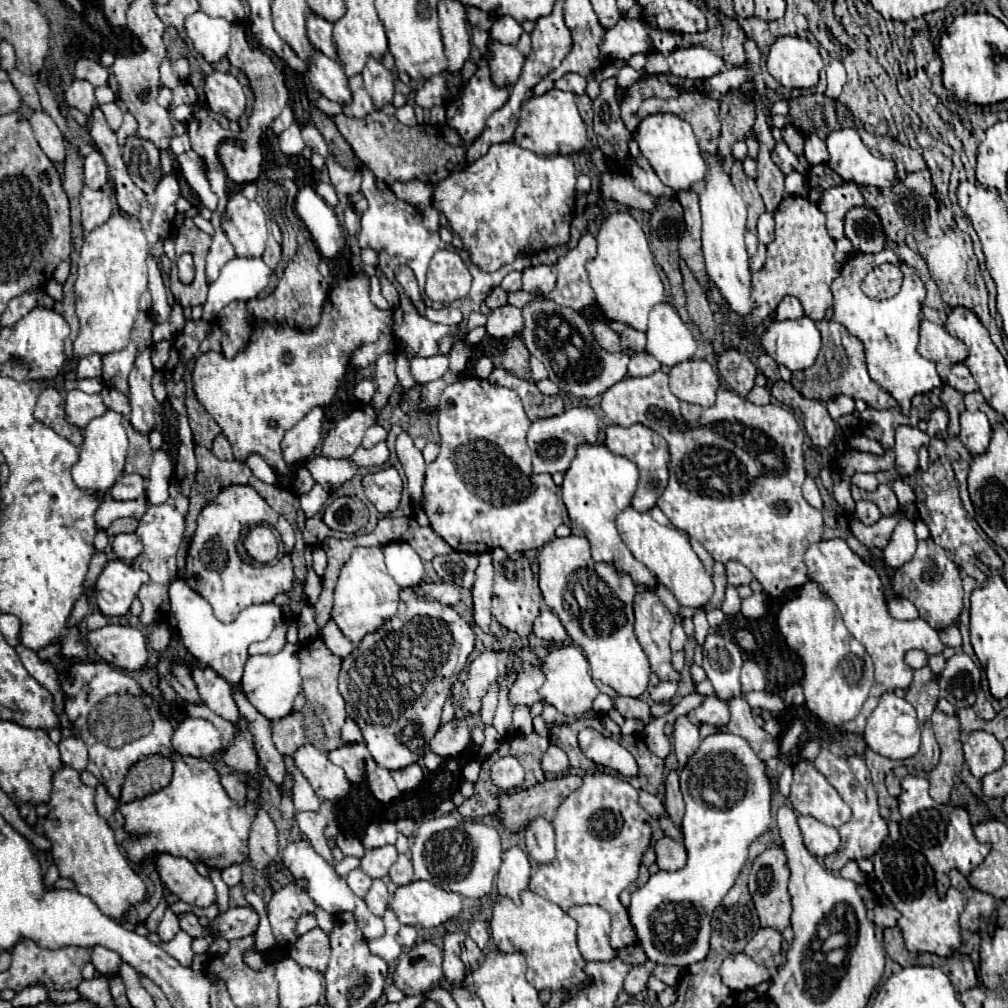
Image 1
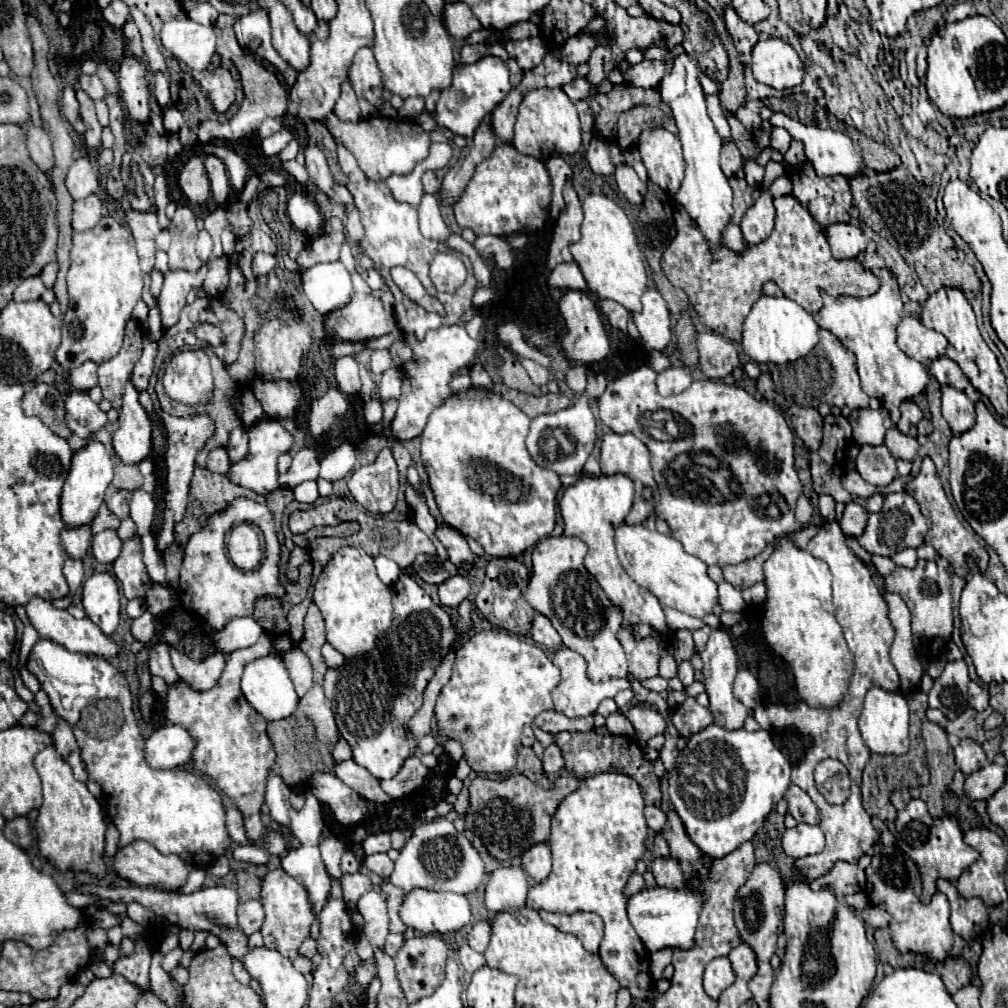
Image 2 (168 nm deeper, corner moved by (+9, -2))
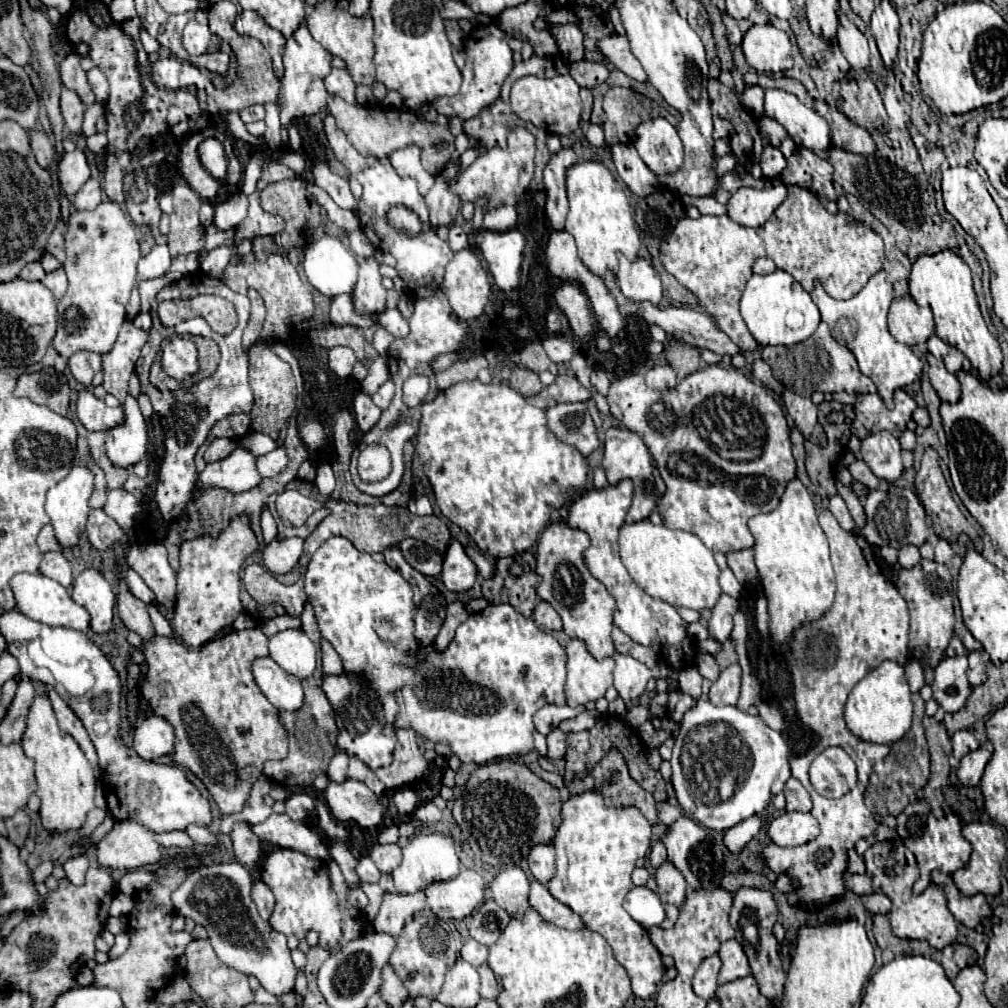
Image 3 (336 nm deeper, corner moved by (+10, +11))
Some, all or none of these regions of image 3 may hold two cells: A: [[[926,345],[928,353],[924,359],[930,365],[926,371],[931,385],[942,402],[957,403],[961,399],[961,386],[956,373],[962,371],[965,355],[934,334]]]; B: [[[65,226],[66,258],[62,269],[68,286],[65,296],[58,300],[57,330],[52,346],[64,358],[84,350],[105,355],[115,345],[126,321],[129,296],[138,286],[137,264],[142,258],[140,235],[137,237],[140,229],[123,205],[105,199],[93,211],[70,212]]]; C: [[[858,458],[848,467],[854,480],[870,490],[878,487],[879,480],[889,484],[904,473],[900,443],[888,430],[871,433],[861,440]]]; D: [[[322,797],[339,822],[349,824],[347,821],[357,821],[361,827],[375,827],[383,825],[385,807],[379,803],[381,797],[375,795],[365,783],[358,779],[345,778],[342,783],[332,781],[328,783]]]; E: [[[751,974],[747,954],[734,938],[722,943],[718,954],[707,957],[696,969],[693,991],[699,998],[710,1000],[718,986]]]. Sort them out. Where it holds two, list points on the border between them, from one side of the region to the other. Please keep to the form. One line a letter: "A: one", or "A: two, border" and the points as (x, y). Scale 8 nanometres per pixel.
A: two, border (928, 353), (930, 352), (950, 372), (955, 374)
B: one
C: two, border (858, 458), (868, 468), (879, 479)
D: one
E: two, border (718, 954), (721, 963), (717, 973), (717, 986)

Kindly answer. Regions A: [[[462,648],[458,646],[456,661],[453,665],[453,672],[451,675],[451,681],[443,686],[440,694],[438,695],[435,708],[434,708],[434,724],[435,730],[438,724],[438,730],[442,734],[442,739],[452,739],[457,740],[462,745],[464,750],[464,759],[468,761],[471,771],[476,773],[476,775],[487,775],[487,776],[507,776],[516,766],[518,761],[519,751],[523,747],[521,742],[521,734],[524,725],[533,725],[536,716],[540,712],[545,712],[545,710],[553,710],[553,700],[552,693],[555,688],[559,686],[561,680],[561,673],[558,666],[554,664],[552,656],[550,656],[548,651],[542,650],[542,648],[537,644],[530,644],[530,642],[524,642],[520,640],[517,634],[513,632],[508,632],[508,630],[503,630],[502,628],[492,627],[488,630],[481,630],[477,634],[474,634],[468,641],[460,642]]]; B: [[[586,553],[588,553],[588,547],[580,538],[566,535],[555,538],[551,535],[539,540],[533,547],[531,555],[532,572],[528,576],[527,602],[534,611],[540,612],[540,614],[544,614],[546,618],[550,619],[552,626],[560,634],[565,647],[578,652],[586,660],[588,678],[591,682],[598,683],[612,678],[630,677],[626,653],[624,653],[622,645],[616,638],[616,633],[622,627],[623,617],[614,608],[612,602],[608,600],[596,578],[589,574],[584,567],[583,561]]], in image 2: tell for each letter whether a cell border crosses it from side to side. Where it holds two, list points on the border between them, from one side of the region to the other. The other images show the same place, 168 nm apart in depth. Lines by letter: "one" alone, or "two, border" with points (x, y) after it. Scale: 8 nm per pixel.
A: one
B: one

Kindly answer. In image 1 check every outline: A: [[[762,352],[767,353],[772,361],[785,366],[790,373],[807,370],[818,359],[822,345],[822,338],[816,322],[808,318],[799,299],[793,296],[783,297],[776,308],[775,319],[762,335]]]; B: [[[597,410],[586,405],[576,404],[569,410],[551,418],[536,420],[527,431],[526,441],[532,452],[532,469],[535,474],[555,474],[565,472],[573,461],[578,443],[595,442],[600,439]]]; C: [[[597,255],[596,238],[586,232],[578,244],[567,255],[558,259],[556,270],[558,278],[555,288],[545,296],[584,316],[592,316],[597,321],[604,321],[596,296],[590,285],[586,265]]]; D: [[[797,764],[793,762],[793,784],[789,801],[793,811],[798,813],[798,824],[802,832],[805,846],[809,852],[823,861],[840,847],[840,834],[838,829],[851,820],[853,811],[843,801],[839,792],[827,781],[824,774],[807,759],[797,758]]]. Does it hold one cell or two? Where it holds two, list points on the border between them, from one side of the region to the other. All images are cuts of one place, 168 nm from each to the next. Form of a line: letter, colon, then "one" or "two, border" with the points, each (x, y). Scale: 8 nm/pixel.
A: two, border (805, 315), (796, 319), (775, 319)
B: one
C: one
D: two, border (798, 814), (812, 815), (837, 829)

